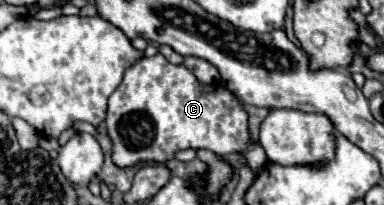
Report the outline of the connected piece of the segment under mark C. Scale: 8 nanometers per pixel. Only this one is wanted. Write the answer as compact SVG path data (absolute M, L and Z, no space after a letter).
M155 54L153 58L141 58L125 72L121 84L109 96L105 126L111 138L111 160L119 168L131 168L137 164L165 164L175 158L175 152L185 148L209 148L219 156L243 152L255 176L267 162L261 146L249 144L247 114L243 112L241 102L227 88L223 88L223 84L205 86L185 66L175 66L167 62L161 54Z

